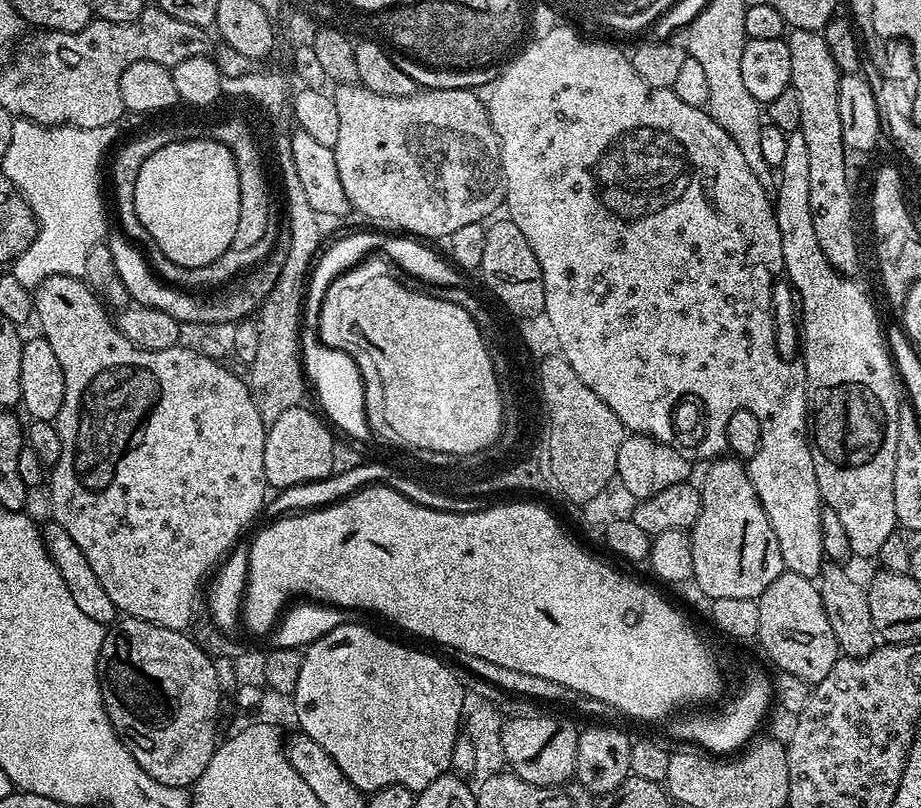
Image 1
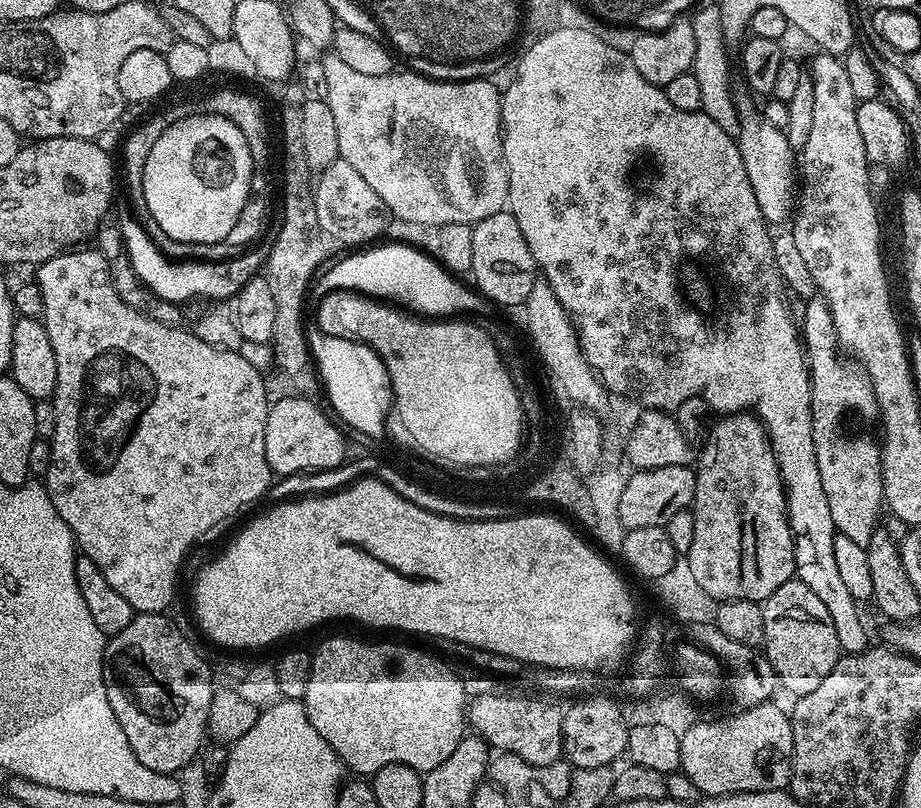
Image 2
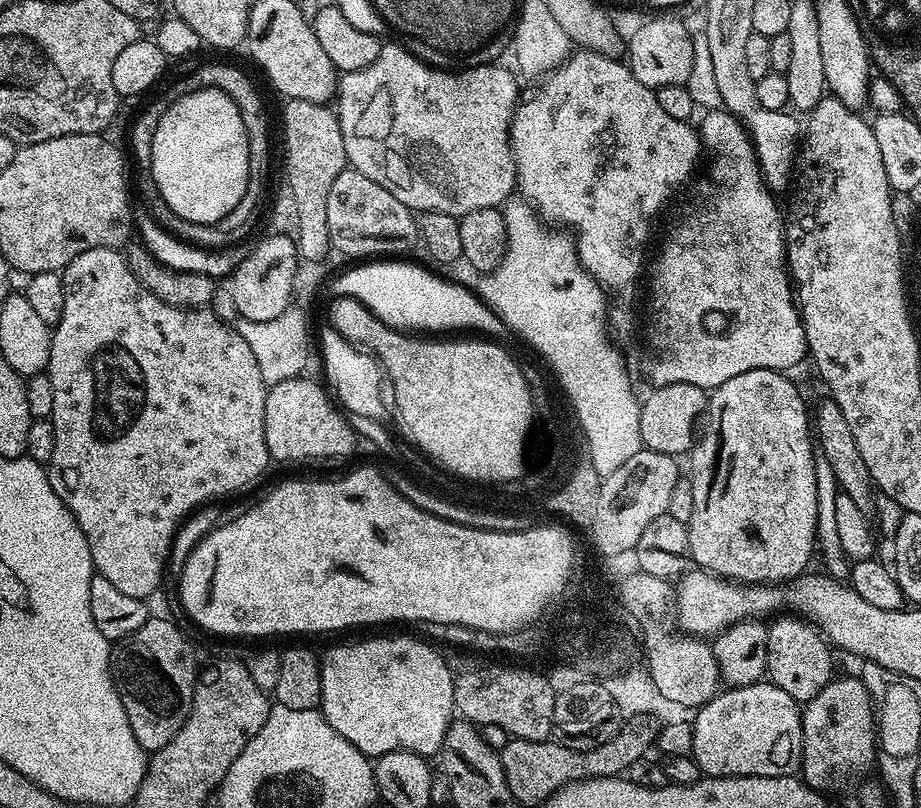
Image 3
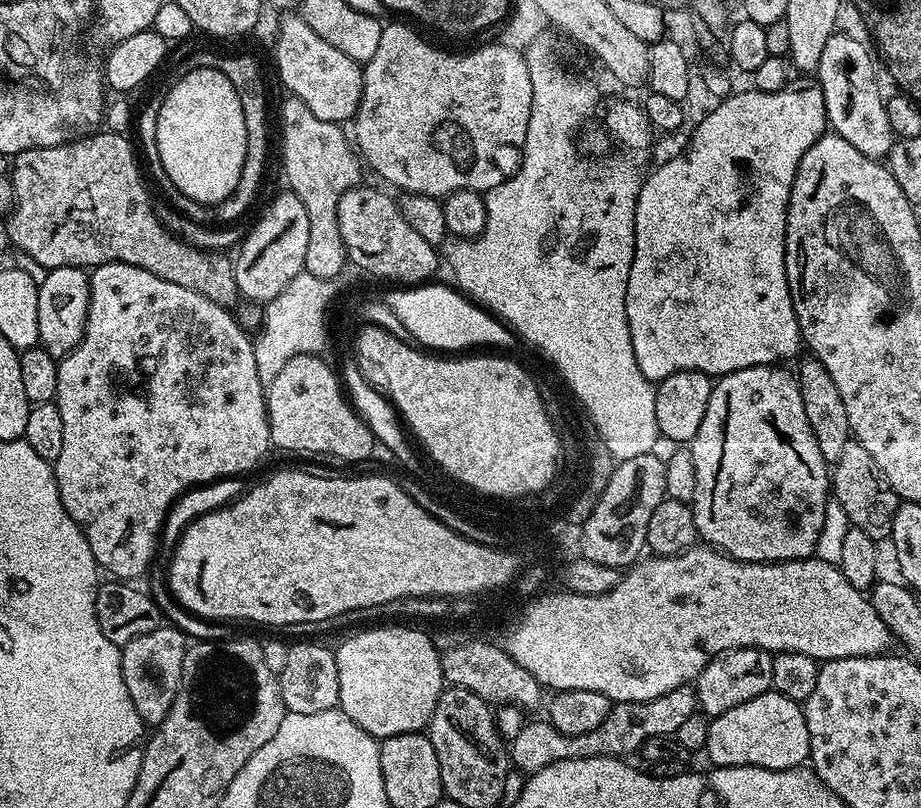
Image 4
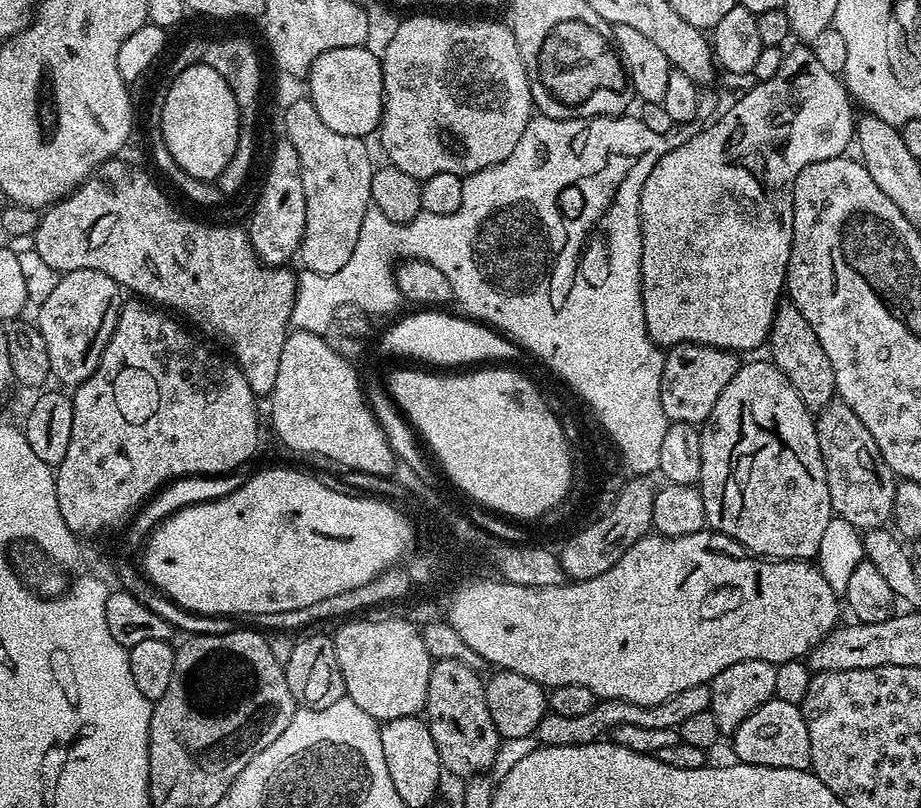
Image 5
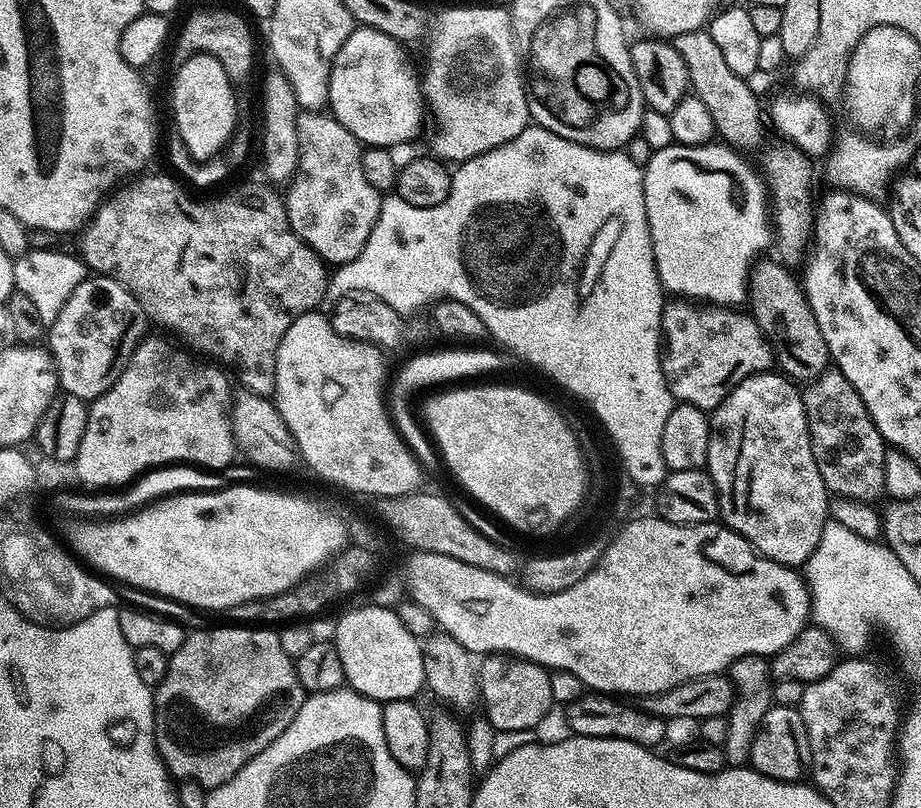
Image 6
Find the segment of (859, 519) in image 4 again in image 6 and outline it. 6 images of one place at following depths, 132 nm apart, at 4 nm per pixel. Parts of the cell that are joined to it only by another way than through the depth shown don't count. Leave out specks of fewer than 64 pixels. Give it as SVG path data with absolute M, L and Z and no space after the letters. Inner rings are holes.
M835 366L829 367L827 372L823 372L818 379L811 381L803 389L802 395L808 433L814 450L814 462L818 462L818 474L822 474L822 482L828 487L829 493L842 500L863 500L865 502L876 502L879 496L883 497L886 482L886 470L884 469L886 445L882 434L878 434L878 426L874 426L866 410L866 402L858 398L858 390L850 386L846 374L842 374Z

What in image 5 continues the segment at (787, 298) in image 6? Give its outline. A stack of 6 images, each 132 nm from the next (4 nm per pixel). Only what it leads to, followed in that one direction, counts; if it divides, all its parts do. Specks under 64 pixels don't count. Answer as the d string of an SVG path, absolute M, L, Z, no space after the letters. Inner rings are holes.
M791 302L777 303L766 348L772 351L771 363L788 379L790 386L798 390L798 398L802 398L810 410L824 408L837 395L834 366L830 366L830 357L826 355L826 350L822 350L822 342L818 342L810 322L802 318L802 310L798 310L798 306Z

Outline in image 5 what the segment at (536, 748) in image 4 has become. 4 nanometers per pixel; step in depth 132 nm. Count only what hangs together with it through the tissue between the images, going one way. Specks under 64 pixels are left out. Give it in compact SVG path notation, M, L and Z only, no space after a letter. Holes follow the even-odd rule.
M708 684L690 686L690 690L682 690L666 702L655 704L647 708L631 704L629 700L605 700L601 699L594 705L587 714L582 714L578 718L562 718L562 714L548 712L542 722L536 727L534 733L537 741L544 746L570 746L571 744L595 744L601 739L603 734L611 733L613 728L629 724L630 726L646 726L650 730L662 730L663 728L679 729L686 718L691 718L694 714L702 714L712 707L712 689Z

